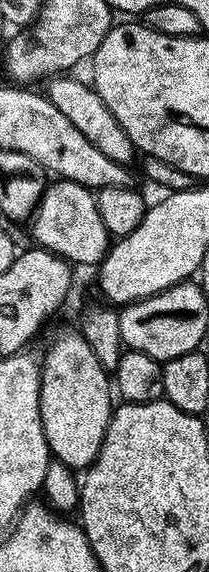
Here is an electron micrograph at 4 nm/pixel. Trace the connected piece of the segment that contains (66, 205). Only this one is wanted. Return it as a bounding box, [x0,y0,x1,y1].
[30,179,110,266]

